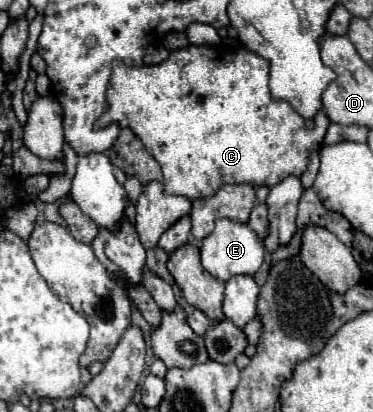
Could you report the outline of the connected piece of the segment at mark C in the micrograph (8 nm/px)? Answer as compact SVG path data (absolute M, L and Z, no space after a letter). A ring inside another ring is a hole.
M189 45L171 51L169 59L159 65L127 67L125 63L113 63L111 83L107 89L109 107L97 121L97 129L119 123L129 127L155 157L163 171L163 185L167 195L183 195L191 201L211 197L221 185L249 183L253 187L273 187L289 175L301 177L307 169L309 149L321 147L330 121L322 112L314 117L314 127L305 129L303 117L287 101L275 101L269 93L269 61L241 47L225 52L225 48L205 45Z

